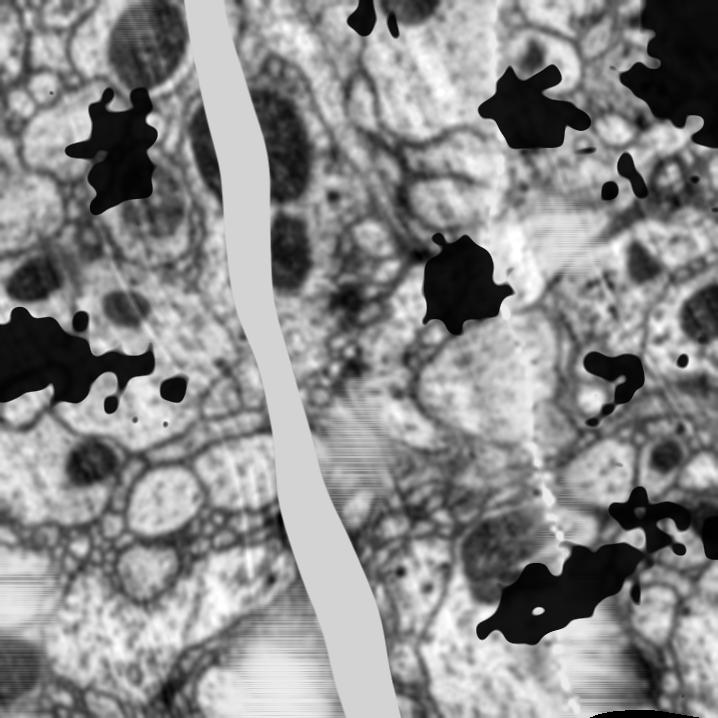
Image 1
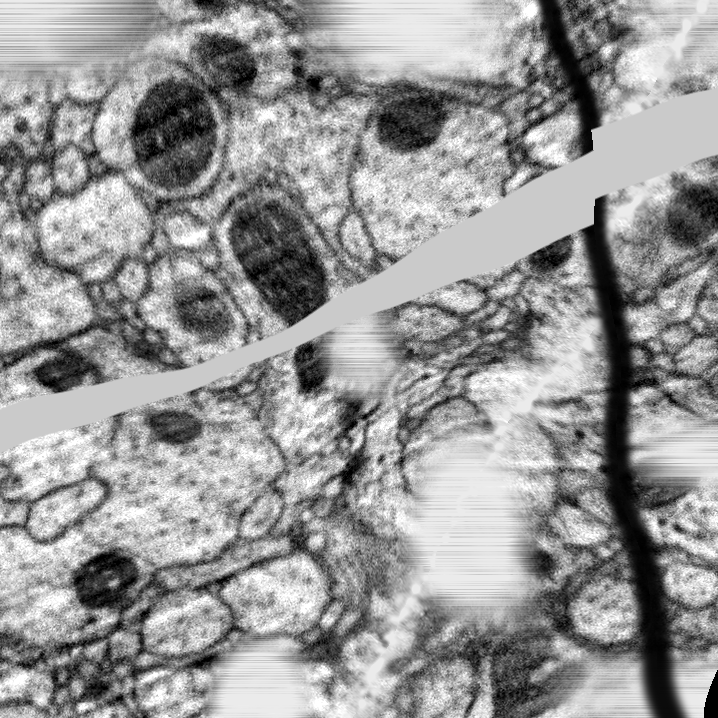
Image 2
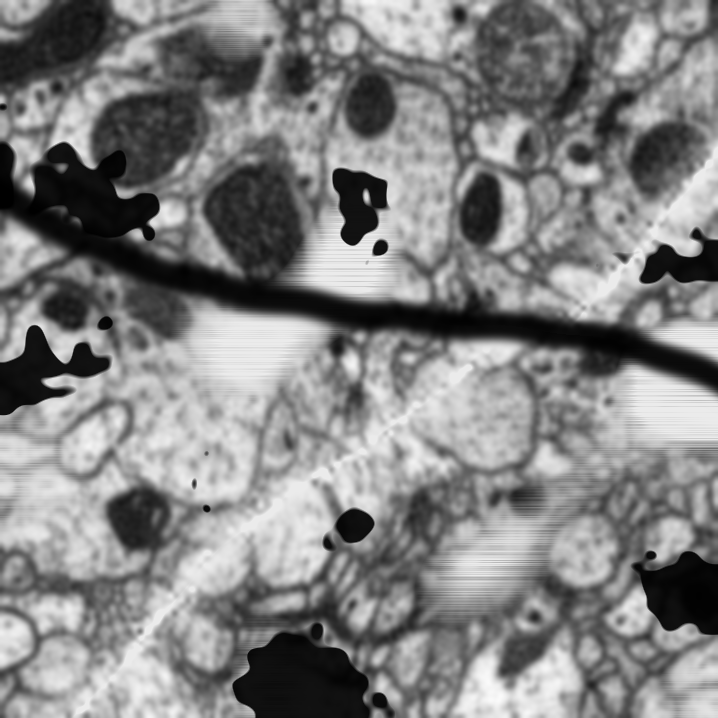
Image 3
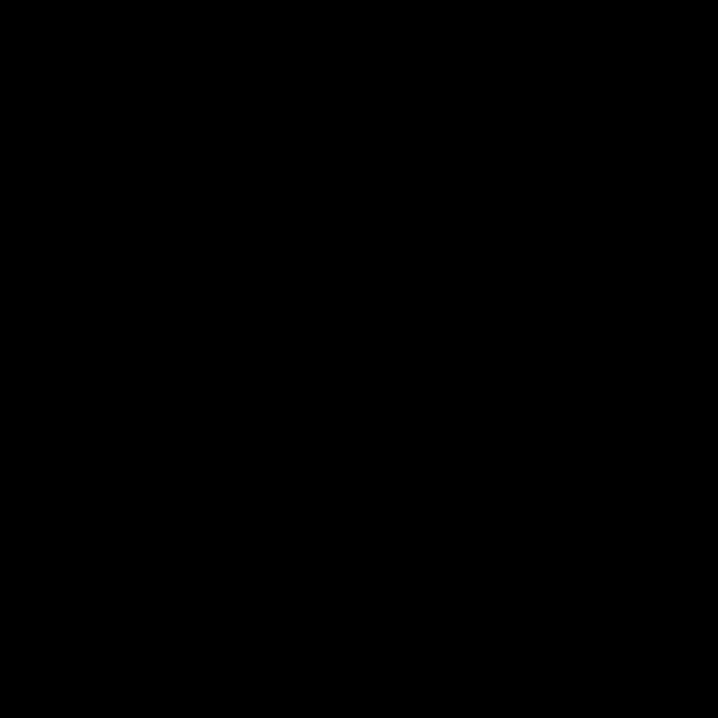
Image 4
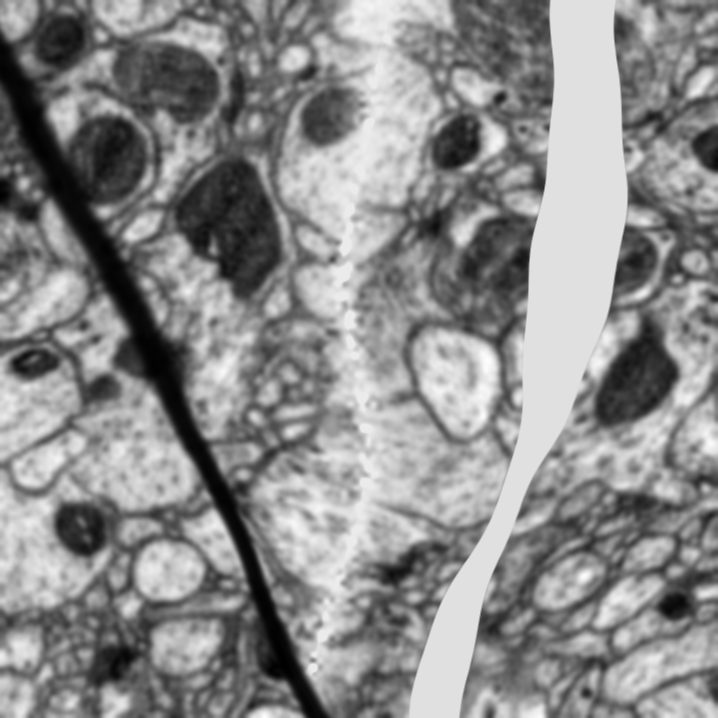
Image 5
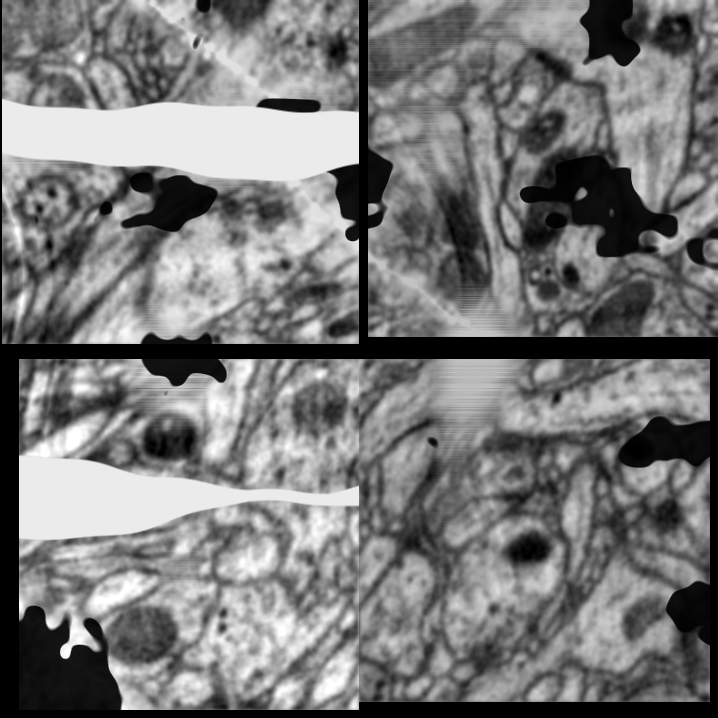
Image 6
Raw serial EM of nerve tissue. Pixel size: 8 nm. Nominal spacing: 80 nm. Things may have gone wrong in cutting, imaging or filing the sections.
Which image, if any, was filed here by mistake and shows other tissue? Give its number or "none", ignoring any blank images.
6

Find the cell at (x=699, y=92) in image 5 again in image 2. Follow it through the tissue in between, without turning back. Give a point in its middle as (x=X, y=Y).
(x=647, y=48)

